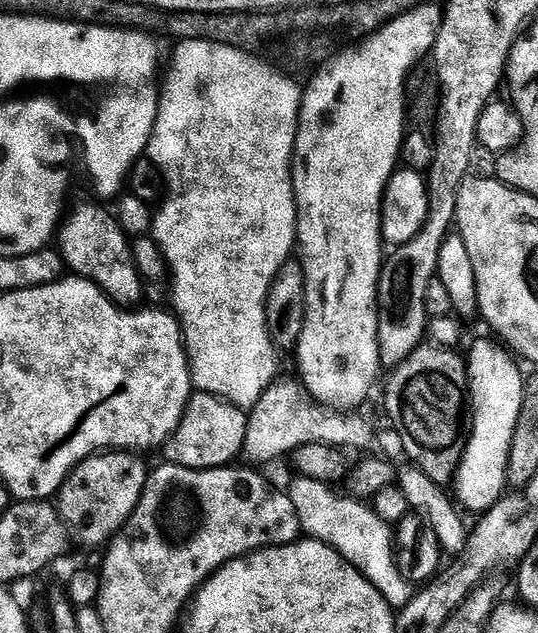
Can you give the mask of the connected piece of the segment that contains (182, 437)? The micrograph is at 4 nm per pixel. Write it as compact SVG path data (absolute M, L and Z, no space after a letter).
M194 392L183 411L179 427L170 435L163 446L164 460L170 465L188 469L223 469L234 464L236 457L245 452L247 425L246 410L233 405L223 397L213 393Z

